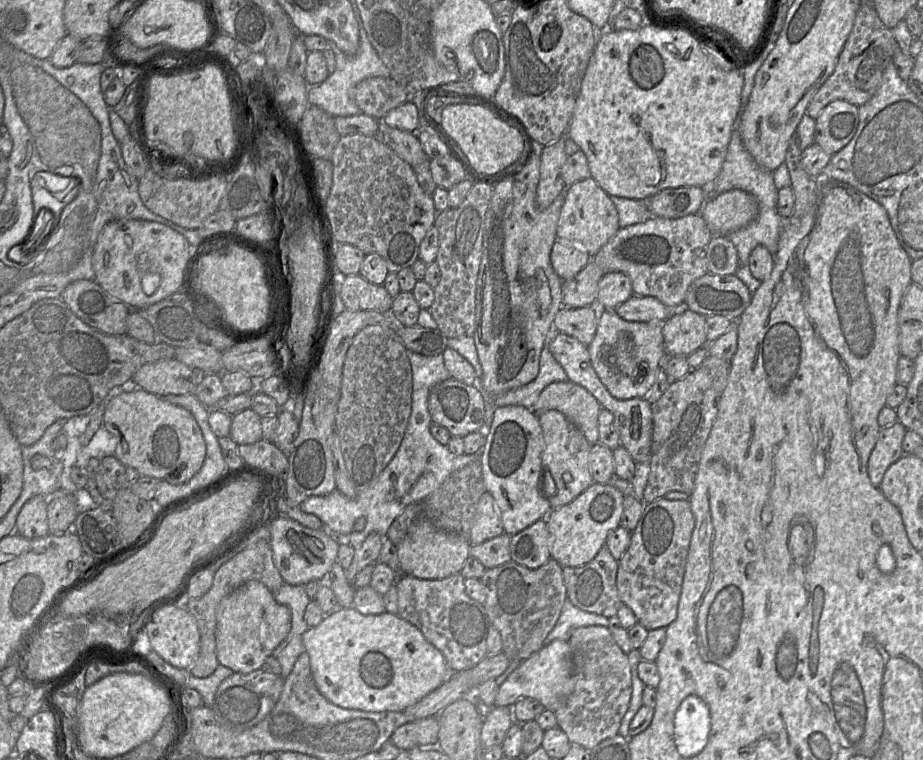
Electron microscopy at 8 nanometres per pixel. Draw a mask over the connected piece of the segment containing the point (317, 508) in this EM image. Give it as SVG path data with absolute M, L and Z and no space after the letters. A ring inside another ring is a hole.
M407 349L407 355L412 367L412 410L401 445L387 467L378 476L375 483L368 489L350 499L335 489L324 496L310 496L299 506L309 514L317 516L334 533L335 540L348 542L354 548L359 548L370 533L378 533L386 537L393 521L404 511L407 505L422 502L435 491L447 477L476 460L481 460L492 420L485 421L480 429L482 434L481 447L475 454L455 455L450 452L448 445L439 443L431 434L431 415L428 409L429 393L433 386L449 379L449 371L444 365L443 355L425 356ZM365 517L367 522L363 530L353 531L355 521Z

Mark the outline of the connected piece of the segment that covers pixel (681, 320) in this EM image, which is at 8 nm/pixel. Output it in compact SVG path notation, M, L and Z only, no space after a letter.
M683 306L682 311L662 323L665 350L669 355L689 356L707 344L706 317Z

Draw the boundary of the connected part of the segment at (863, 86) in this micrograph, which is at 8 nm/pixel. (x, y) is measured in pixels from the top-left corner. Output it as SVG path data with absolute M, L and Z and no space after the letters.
M861 4L853 28L838 57L833 73L812 97L806 114L816 119L820 112L835 100L846 100L860 107L868 102L880 87L885 68L899 48L892 29L888 29L878 16L874 6Z

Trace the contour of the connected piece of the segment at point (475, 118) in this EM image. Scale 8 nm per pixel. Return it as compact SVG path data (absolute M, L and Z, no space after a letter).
M447 105L442 111L441 126L458 143L471 166L482 173L497 172L518 159L522 163L529 154L521 131L481 105Z

